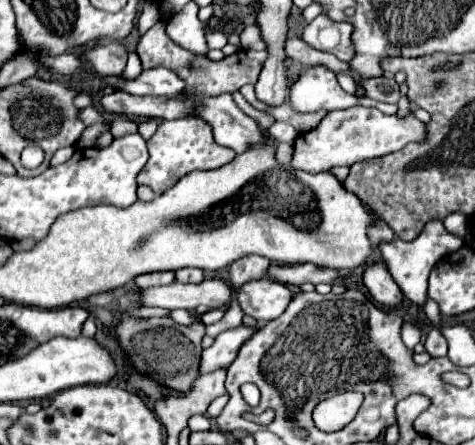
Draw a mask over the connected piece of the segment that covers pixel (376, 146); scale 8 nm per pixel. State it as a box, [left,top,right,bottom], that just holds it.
[292,108,426,172]

